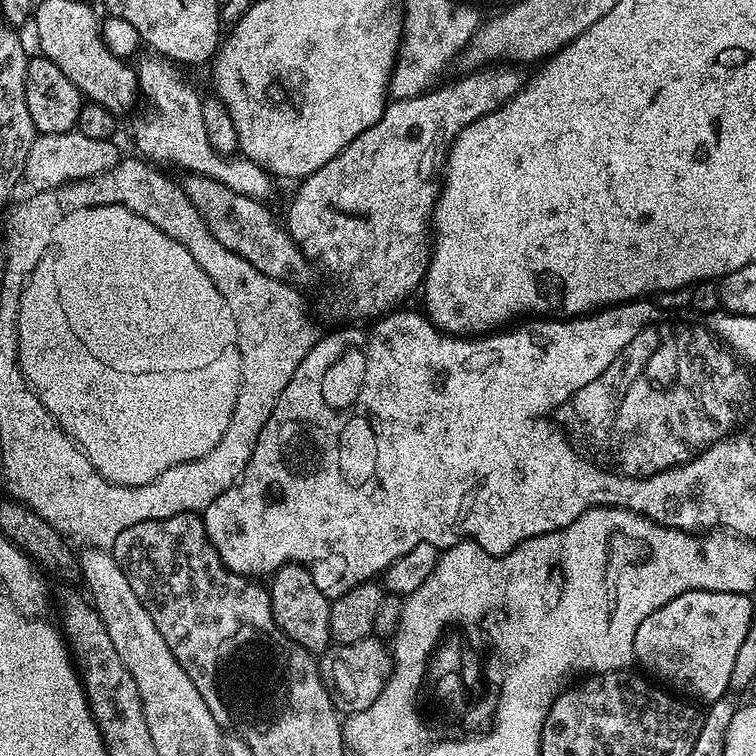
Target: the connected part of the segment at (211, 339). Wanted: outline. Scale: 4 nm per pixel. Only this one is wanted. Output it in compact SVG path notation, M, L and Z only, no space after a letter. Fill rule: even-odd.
M115 204L114 206L73 208L65 211L64 216L56 222L55 228L52 229L52 240L48 244L48 249L42 254L42 258L33 270L32 275L28 277L28 283L24 286L24 293L20 295L20 309L18 310L16 325L18 326L18 346L20 347L20 369L24 371L29 388L35 392L42 402L42 406L46 406L49 414L59 422L60 429L84 451L86 458L94 466L94 470L98 470L98 474L102 474L104 480L123 488L146 486L146 482L154 482L154 478L158 478L158 474L162 474L182 462L202 458L206 454L210 454L210 450L214 450L214 446L218 446L218 442L222 442L222 434L226 434L226 426L230 426L230 418L234 414L234 402L238 398L238 390L240 389L240 348L236 342L236 323L232 317L232 311L228 309L227 301L214 286L214 282L208 277L206 270L202 270L202 266L198 266L198 262L194 262L194 257L190 255L190 250L186 250L186 246L182 246L166 234L162 234L162 230L158 230L158 226L154 226L150 222L146 222L146 218L126 210L126 206Z

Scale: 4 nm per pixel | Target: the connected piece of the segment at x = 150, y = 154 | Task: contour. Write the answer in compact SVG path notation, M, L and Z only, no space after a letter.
M152 59L156 60L144 60L135 69L140 96L156 107L145 120L138 121L132 128L136 148L140 151L137 153L153 165L169 164L172 168L181 168L181 173L222 182L230 190L251 200L267 201L267 196L272 192L273 177L243 155L222 156L216 152L214 146L210 146L210 138L206 138L201 93L196 93L188 85L187 78L180 73L183 71L173 61Z

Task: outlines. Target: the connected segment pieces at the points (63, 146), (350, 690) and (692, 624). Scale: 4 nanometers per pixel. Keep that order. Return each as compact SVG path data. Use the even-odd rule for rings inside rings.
M75 130L62 134L37 135L30 146L30 154L26 154L23 183L28 183L36 192L48 192L51 188L60 188L75 180L94 178L120 163L122 153L114 145L112 140L86 138L86 134Z
M375 635L349 644L333 643L325 652L319 653L320 677L334 702L336 711L345 717L366 710L374 698L382 694L392 673L392 653L389 645Z
M706 590L678 594L678 598L654 610L642 622L642 626L638 626L638 634L634 634L632 647L635 663L637 665L640 663L649 677L667 686L673 693L683 694L685 697L693 696L693 698L688 697L693 701L704 700L705 705L725 699L730 692L730 674L734 671L738 649L742 647L742 638L746 638L746 630L750 630L750 622L754 618L752 599L753 597L748 594L707 592Z

